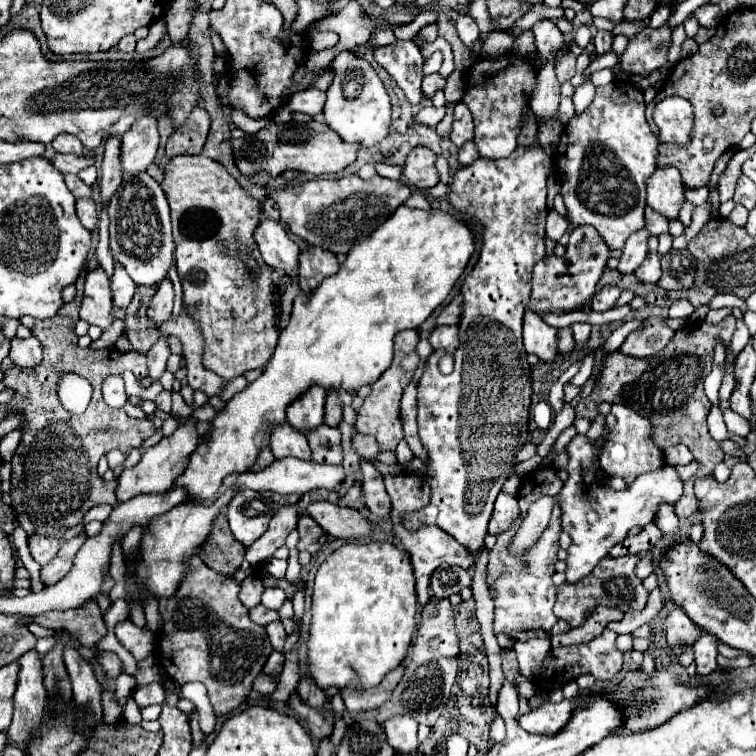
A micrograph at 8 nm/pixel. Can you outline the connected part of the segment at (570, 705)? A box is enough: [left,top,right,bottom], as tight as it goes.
[519,696,587,734]

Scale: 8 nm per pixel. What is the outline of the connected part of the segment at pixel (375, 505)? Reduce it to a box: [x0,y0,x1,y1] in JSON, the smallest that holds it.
[361,460,391,518]

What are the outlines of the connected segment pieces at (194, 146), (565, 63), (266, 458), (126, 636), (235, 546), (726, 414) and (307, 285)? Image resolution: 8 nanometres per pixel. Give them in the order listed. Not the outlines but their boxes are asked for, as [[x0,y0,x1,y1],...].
[[167,106,209,158],[555,50,575,84],[251,448,275,470],[115,620,153,662],[199,514,245,576],[723,410,751,436],[299,248,339,292]]

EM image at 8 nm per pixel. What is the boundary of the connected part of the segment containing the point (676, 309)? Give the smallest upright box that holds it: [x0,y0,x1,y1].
[669,300,693,318]

